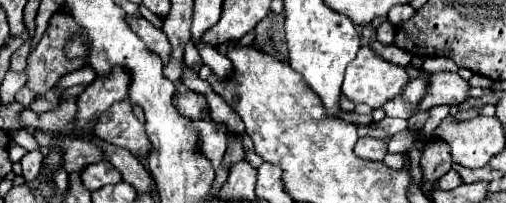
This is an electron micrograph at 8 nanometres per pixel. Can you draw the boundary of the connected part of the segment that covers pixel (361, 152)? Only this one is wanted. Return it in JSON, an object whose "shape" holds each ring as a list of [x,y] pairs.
{"shape":[[[362,137],[362,139],[358,139],[354,153],[356,153],[356,157],[366,159],[366,161],[382,161],[386,155],[386,143],[380,139]]]}

